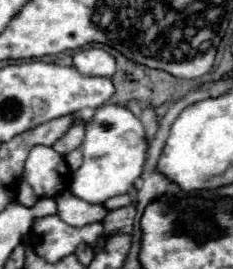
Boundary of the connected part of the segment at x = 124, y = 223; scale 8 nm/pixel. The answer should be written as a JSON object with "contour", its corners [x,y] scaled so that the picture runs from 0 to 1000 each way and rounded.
{"contour":[[[571,758],[502,773],[502,781],[468,781],[451,818],[442,818],[451,862],[459,870],[494,870],[494,862],[562,870],[562,855],[571,855],[571,803],[579,803],[579,766]]]}

